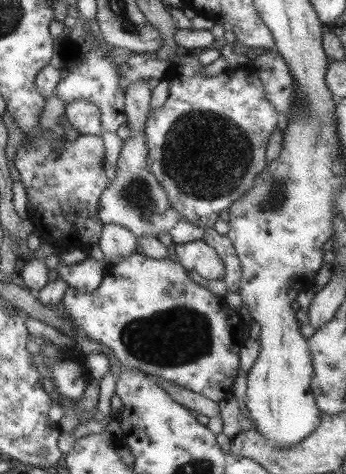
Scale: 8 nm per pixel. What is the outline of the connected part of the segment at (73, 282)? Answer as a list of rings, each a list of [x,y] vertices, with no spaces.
[[[86,257],[71,265],[64,264],[59,259],[53,276],[60,277],[69,287],[76,287],[79,291],[91,293],[99,287],[106,268],[107,266],[102,260],[95,260],[91,257]]]

